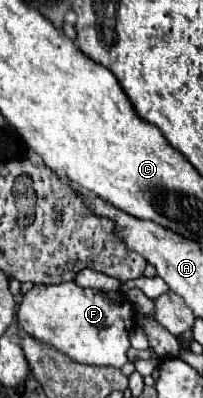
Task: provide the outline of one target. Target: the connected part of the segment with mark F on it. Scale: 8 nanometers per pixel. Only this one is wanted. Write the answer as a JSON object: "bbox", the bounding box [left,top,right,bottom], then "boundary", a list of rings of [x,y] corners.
{"bbox":[17,281,135,365],"boundary":[[[75,281],[59,285],[35,285],[21,301],[17,319],[35,339],[57,347],[77,363],[113,365],[127,363],[129,333],[135,327],[135,311],[121,291],[83,289]]]}

